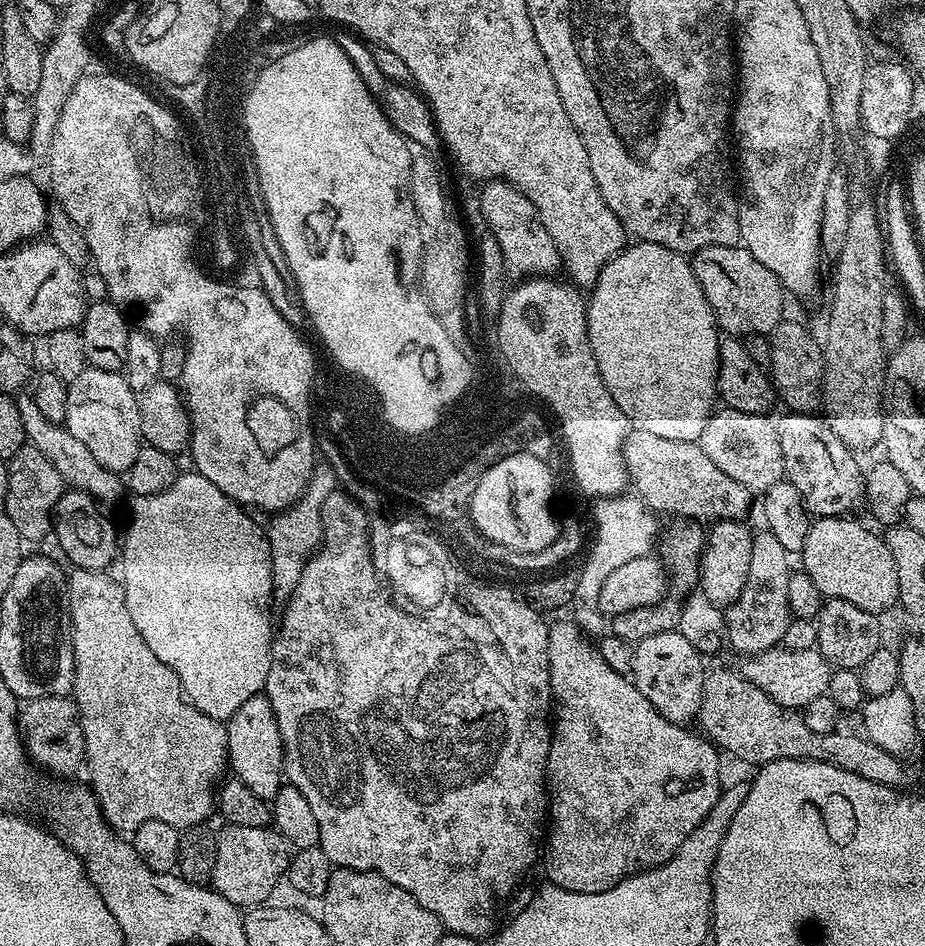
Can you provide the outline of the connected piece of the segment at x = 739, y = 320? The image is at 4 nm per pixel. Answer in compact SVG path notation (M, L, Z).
M711 244L691 253L690 263L694 278L698 278L698 286L702 286L702 294L706 294L706 302L710 302L716 315L721 333L732 338L768 336L785 319L786 293L779 278L743 246L731 248Z

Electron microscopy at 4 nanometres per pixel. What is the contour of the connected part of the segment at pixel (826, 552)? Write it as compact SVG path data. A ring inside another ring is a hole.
M842 515L812 520L804 543L802 570L825 598L854 602L854 606L873 614L895 609L900 591L894 554L890 554L883 535L875 536L866 525L848 519L852 518Z

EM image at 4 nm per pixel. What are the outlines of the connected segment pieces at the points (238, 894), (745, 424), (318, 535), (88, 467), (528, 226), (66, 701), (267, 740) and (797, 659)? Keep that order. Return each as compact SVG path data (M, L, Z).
M230 824L221 829L216 838L211 887L241 910L251 910L271 901L268 899L276 883L285 879L289 869L290 845L272 826L259 828Z
M713 411L698 443L706 458L710 458L710 462L714 462L718 470L730 474L734 482L742 482L742 486L749 488L752 493L763 494L767 488L785 479L782 445L778 439L776 420L768 414L723 411Z
M327 462L317 463L310 482L304 488L299 500L283 512L277 512L266 524L268 545L272 547L272 599L286 602L294 594L294 586L298 582L300 572L304 569L309 556L320 546L324 539L324 519L322 512L326 506L326 498L337 491L338 483L334 470Z
M28 394L23 396L21 395L16 400L16 405L18 414L22 414L22 426L27 443L31 447L42 450L42 454L46 454L50 466L54 466L54 470L58 470L58 474L62 474L65 485L71 486L75 491L84 492L97 502L118 499L120 491L125 491L126 488L121 473L106 470L106 466L102 466L102 462L98 462L98 458L94 458L94 454L90 454L90 449L82 446L82 442L78 442L78 438L74 438L74 434L70 434L63 423L48 421L42 411L38 410L33 397Z
M492 178L485 184L488 185L480 192L480 212L488 223L487 231L495 235L501 244L507 275L512 278L531 278L555 273L552 271L561 267L558 246L554 246L554 238L550 238L546 226L542 226L542 218L534 202L530 202L522 190L507 180Z
M47 696L27 701L19 709L18 723L31 759L45 773L57 772L60 776L72 776L85 767L84 735L75 699L68 696Z
M261 694L246 698L238 710L226 721L228 729L228 768L231 775L254 790L258 798L271 801L285 783L284 747L278 730L278 718L270 706L268 697Z
M777 646L765 652L760 652L754 658L745 659L743 663L743 674L750 682L754 682L754 686L758 686L760 690L766 690L766 694L770 694L770 698L774 698L774 702L778 702L783 708L795 708L797 710L803 710L807 704L814 702L814 698L827 693L830 678L834 671L833 665L829 664L828 659L821 654L817 647L792 652L789 648Z

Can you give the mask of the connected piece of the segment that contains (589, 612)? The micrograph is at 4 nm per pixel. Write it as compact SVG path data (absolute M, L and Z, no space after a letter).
M635 494L600 498L593 504L596 504L592 508L592 516L596 519L596 537L592 540L588 561L585 562L584 569L579 569L576 577L576 589L572 604L574 609L576 608L574 619L585 633L600 634L606 628L605 621L598 611L602 586L606 586L606 578L610 578L610 574L614 574L614 570L618 570L618 566L626 566L626 562L634 562L634 558L642 558L653 551L652 543L656 540L658 516Z

